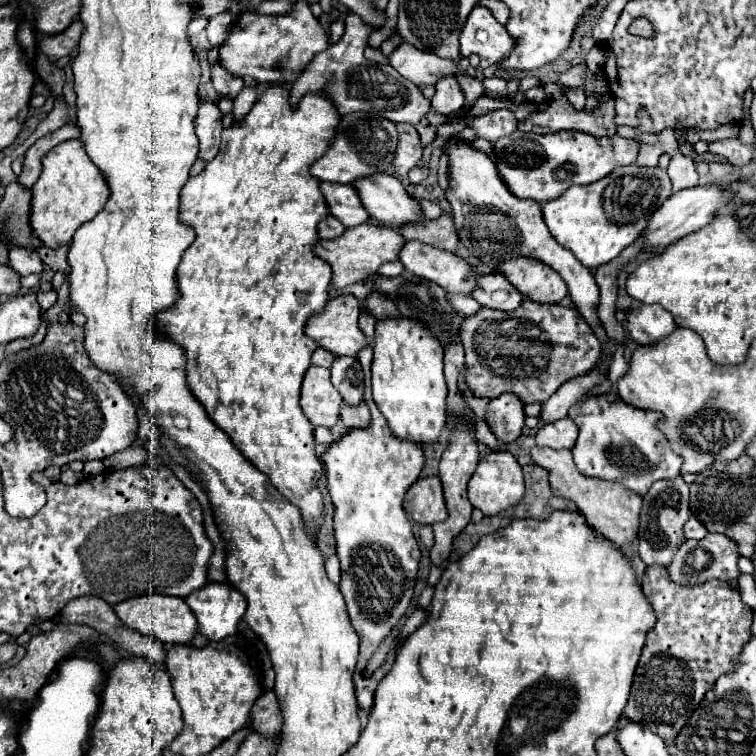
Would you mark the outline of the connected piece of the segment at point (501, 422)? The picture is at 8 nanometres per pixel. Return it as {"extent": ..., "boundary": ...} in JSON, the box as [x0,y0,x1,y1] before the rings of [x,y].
{"extent":[486,393,524,443],"boundary":[[[504,393],[488,405],[486,421],[490,431],[502,443],[512,443],[522,435],[524,429],[524,403],[514,393]]]}

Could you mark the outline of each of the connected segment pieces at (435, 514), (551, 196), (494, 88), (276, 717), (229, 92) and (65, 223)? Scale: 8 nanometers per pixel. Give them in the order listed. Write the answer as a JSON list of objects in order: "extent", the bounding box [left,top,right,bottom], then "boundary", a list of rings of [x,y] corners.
[{"extent":[404,477,448,525],"boundary":[[[420,477],[404,497],[404,509],[420,525],[434,525],[448,517],[438,477]]]},{"extent":[496,131,616,203],"boundary":[[[516,131],[504,137],[504,145],[496,147],[496,167],[500,177],[520,199],[534,199],[538,203],[548,203],[560,197],[572,185],[590,185],[606,177],[616,165],[610,151],[602,151],[598,137],[580,131],[560,131],[560,133],[522,133]]]},{"extent":[482,77,507,95],"boundary":[[[498,77],[484,78],[482,83],[486,91],[495,95],[503,94],[507,88],[507,82]]]},{"extent":[252,691,284,737],"boundary":[[[268,691],[258,697],[258,701],[252,707],[252,727],[258,733],[266,733],[268,737],[272,733],[278,733],[284,725],[284,717],[280,713],[280,705],[274,691]]]},{"extent":[212,61,244,97],"boundary":[[[220,61],[212,63],[212,83],[214,89],[222,95],[222,97],[236,97],[238,91],[244,87],[244,81],[232,73],[228,73],[224,69],[224,65],[220,65]]]},{"extent":[32,139,110,247],"boundary":[[[70,139],[54,147],[42,159],[42,173],[32,187],[32,229],[46,247],[70,245],[76,229],[90,221],[108,201],[110,191],[104,173],[92,163],[80,139]]]}]

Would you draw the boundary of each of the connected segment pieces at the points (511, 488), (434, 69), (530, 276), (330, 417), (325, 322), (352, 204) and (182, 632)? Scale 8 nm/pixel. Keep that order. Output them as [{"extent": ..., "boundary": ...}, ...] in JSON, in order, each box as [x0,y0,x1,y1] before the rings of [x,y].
[{"extent":[468,451,524,515],"boundary":[[[490,451],[480,459],[478,469],[474,471],[472,479],[468,481],[468,499],[470,503],[480,509],[484,515],[498,515],[524,497],[524,477],[522,467],[518,465],[516,457],[510,451]]]},{"extent":[388,43,470,87],"boundary":[[[400,43],[390,55],[388,63],[408,81],[412,81],[418,87],[432,87],[436,85],[442,77],[452,75],[452,73],[466,73],[470,67],[468,57],[460,57],[458,61],[454,59],[442,59],[426,51],[418,51],[416,47],[408,43]]]},{"extent":[500,257,568,303],"boundary":[[[518,257],[504,261],[500,271],[524,297],[536,303],[560,303],[568,295],[562,277],[542,261]]]},{"extent":[300,365,342,429],"boundary":[[[312,365],[306,371],[302,381],[300,407],[312,425],[324,425],[328,429],[336,425],[342,409],[342,397],[332,385],[328,369]]]},{"extent":[306,295,368,357],"boundary":[[[338,295],[336,299],[328,301],[326,309],[320,315],[310,317],[308,327],[306,327],[306,335],[334,355],[356,357],[360,349],[368,347],[366,335],[358,327],[358,317],[360,317],[360,301],[354,295]]]},{"extent":[320,181,370,227],"boundary":[[[326,181],[326,183],[320,183],[320,189],[326,197],[330,215],[334,215],[338,221],[342,221],[344,227],[356,227],[370,219],[354,185]]]},{"extent":[114,595,198,645],"boundary":[[[140,595],[140,597],[132,597],[130,601],[124,601],[124,603],[116,605],[114,611],[116,611],[116,615],[120,617],[120,621],[126,627],[136,629],[140,633],[146,633],[150,637],[156,637],[162,643],[170,643],[170,645],[190,645],[192,637],[198,633],[196,615],[186,605],[186,601],[180,599],[180,597]]]}]

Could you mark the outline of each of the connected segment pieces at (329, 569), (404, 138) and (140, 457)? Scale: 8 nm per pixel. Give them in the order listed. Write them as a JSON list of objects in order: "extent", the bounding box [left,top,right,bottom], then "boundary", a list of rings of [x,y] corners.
[{"extent":[326,555,340,583],"boundary":[[[330,555],[326,559],[326,573],[328,573],[330,581],[334,581],[334,583],[340,581],[340,561],[338,561],[336,555]]]},{"extent":[394,123,422,177],"boundary":[[[398,123],[398,133],[400,133],[400,145],[396,149],[394,169],[400,177],[406,177],[408,171],[414,169],[422,159],[422,143],[418,131],[410,123]]]},{"extent":[104,445,148,469],"boundary":[[[132,445],[132,447],[104,459],[106,469],[128,469],[128,467],[140,467],[146,463],[148,463],[148,451],[140,445]]]}]

